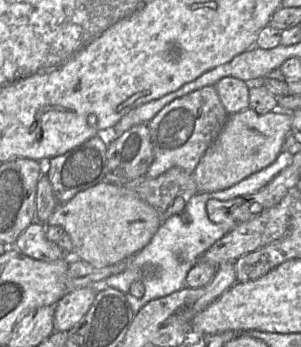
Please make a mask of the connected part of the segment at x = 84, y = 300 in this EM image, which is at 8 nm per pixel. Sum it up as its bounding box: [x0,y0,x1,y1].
[54,286,95,331]

